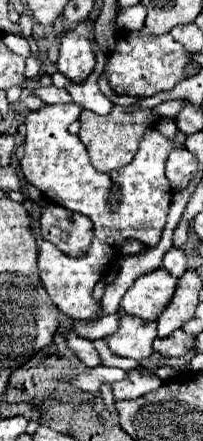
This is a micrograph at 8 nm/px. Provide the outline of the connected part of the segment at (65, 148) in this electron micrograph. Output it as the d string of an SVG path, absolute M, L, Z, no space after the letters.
M47 104L41 110L29 112L27 120L25 120L27 134L25 134L25 142L23 142L25 156L21 160L21 172L27 178L27 182L31 182L37 190L41 190L41 194L47 202L55 202L63 208L81 212L81 214L89 216L89 220L93 222L93 240L83 258L69 258L61 250L57 250L57 246L53 246L51 242L43 242L41 250L39 250L39 274L41 274L43 286L45 286L47 294L51 296L53 304L63 314L71 316L73 320L89 320L89 318L95 318L99 312L99 300L93 300L93 286L103 278L105 270L121 254L121 244L125 240L139 240L141 244L147 244L149 248L153 248L161 240L161 232L167 222L167 212L169 212L169 204L171 204L171 196L173 196L173 190L165 176L165 162L167 162L167 156L173 150L173 146L177 146L177 144L183 146L187 136L177 132L177 140L173 142L173 140L167 140L163 134L159 134L155 128L151 128L141 138L139 150L131 164L123 166L117 172L103 174L91 166L89 154L87 154L83 142L79 140L79 136L73 136L67 130L69 124L79 118L79 114L81 114L81 108L77 104Z

